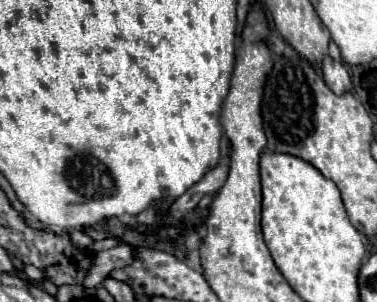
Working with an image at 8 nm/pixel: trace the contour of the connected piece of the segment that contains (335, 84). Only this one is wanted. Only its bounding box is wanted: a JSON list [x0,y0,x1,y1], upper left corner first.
[321,56,351,94]

